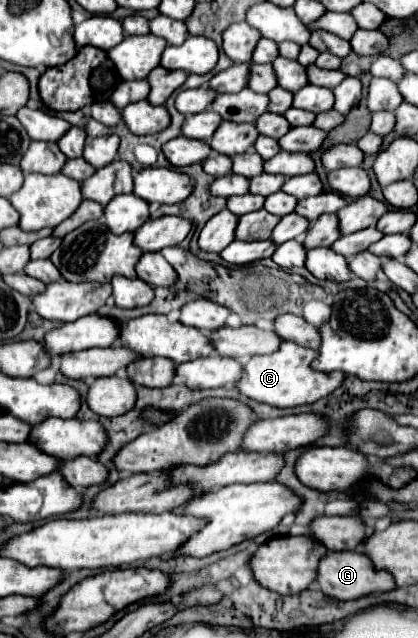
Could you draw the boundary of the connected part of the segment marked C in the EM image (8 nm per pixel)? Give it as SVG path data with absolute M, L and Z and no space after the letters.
M283 342L279 352L273 352L267 356L253 356L245 364L245 372L243 372L243 378L237 382L237 388L247 398L267 402L267 404L277 406L277 408L313 404L319 398L329 396L345 380L345 374L341 374L341 372L327 374L327 372L313 370L311 368L313 358L317 358L315 350L305 348L305 346L297 346L295 342Z

